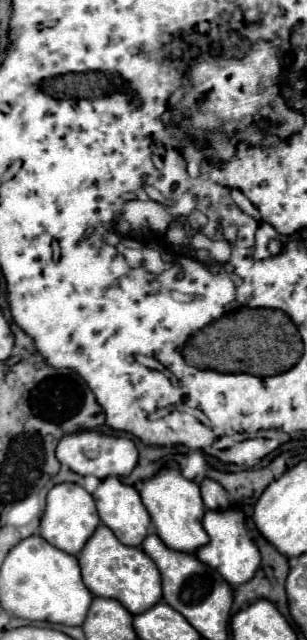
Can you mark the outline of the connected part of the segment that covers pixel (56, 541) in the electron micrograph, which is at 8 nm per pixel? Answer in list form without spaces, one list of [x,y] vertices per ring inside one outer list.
[[[57,484],[49,490],[47,508],[41,518],[41,536],[49,544],[71,556],[77,556],[85,546],[85,542],[89,540],[89,536],[93,536],[97,526],[99,526],[99,516],[97,516],[95,500],[85,488],[77,484]]]

